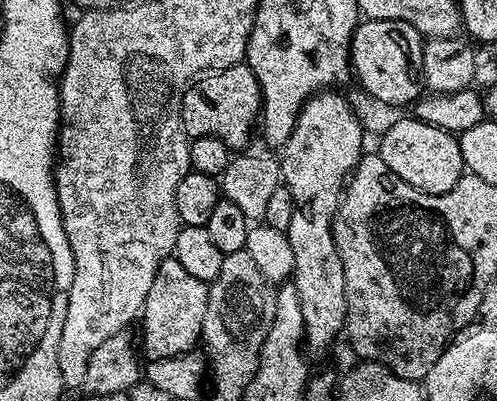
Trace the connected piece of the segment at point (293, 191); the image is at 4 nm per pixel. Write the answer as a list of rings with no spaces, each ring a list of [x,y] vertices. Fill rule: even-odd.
[[[317,92],[304,103],[300,115],[296,117],[296,127],[290,132],[288,143],[282,148],[284,158],[279,159],[282,185],[294,200],[294,216],[290,216],[290,228],[286,231],[294,252],[290,282],[296,287],[298,304],[302,304],[303,345],[309,355],[326,353],[328,345],[339,334],[341,337],[348,320],[346,276],[342,272],[342,256],[338,256],[338,248],[334,244],[332,218],[340,207],[346,179],[360,163],[366,150],[359,116],[352,111],[351,104],[342,95],[332,93],[336,92]]]

